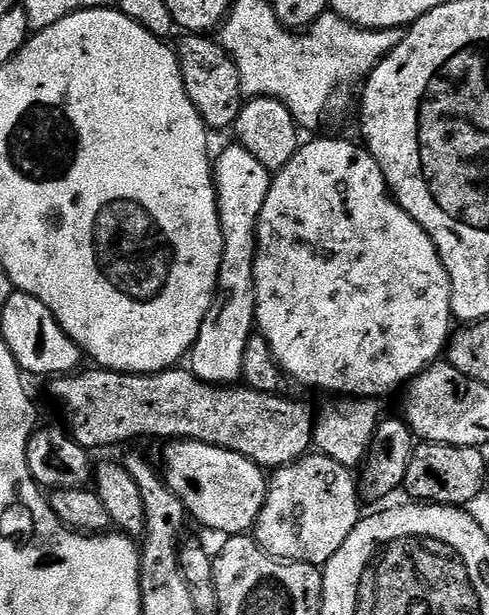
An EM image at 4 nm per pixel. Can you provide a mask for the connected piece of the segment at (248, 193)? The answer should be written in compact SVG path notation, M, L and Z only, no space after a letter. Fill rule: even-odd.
M237 141L232 142L232 147L225 148L220 155L217 155L217 158L213 163L213 174L215 177L215 197L219 201L219 224L221 225L221 233L223 234L223 256L221 257L221 265L219 266L219 284L215 290L215 300L211 303L211 308L205 317L205 321L201 321L199 336L195 342L195 346L192 347L189 352L189 360L191 359L189 370L191 374L198 377L198 379L205 381L206 383L212 383L214 387L230 387L238 384L243 378L242 363L245 361L246 345L257 327L255 322L255 241L259 229L259 214L265 205L265 197L271 188L273 175L272 172L265 169L265 165L261 165L261 161L257 161L257 157L253 157L253 153L249 153L249 149L245 149Z

